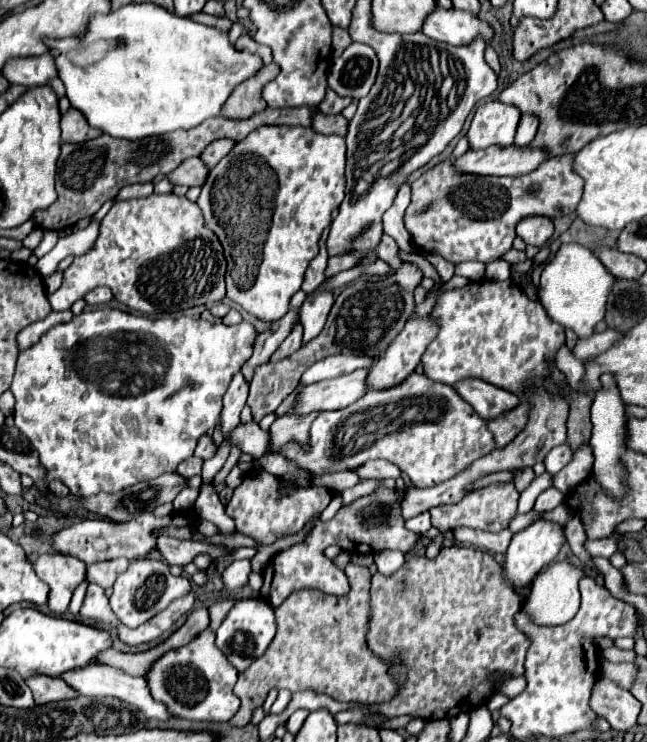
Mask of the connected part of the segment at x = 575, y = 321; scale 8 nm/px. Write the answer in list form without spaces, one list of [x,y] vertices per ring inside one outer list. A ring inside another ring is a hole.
[[[569,242],[561,244],[555,258],[545,264],[537,288],[537,298],[553,322],[573,330],[579,338],[587,338],[595,334],[595,326],[605,318],[607,300],[615,286],[615,280],[617,278],[589,248],[577,242]]]

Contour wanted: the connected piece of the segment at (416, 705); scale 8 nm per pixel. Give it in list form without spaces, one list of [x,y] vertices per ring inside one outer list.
[[[471,546],[441,548],[439,556],[433,560],[409,558],[405,566],[393,576],[383,576],[377,572],[371,580],[371,628],[367,642],[377,656],[383,656],[391,662],[403,662],[397,674],[401,692],[391,702],[371,704],[363,710],[357,708],[337,712],[335,722],[359,724],[361,718],[365,718],[369,712],[379,712],[389,718],[413,714],[415,718],[419,716],[425,720],[441,720],[479,708],[491,694],[489,678],[497,670],[505,670],[513,676],[523,674],[527,638],[513,624],[513,616],[521,606],[521,600],[523,598],[505,582],[501,564],[489,552]]]

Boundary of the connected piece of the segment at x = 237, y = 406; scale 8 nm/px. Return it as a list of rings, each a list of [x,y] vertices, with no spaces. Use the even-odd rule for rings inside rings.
[[[241,372],[231,380],[225,396],[223,396],[223,412],[221,412],[221,420],[223,420],[223,434],[227,436],[237,424],[239,424],[239,414],[241,408],[245,406],[247,400],[247,392],[249,392],[249,384],[243,380]]]

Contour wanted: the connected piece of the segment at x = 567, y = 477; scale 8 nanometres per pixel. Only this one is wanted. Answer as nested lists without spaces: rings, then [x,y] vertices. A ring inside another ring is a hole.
[[[583,442],[577,452],[575,452],[575,460],[571,464],[567,464],[561,472],[553,474],[553,486],[567,494],[571,492],[579,482],[583,482],[585,478],[591,476],[591,468],[593,468],[593,452],[591,452],[591,444]]]

